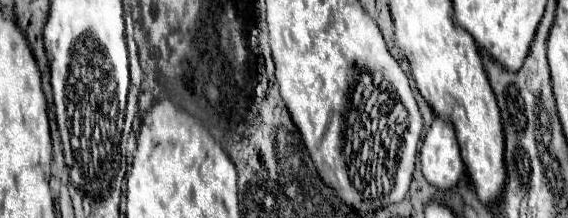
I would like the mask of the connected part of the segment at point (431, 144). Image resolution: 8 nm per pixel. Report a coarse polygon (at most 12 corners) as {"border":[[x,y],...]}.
{"border":[[438,117],[422,139],[420,171],[454,189],[464,163],[450,123]]}

